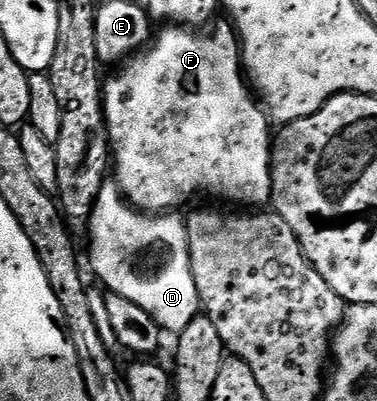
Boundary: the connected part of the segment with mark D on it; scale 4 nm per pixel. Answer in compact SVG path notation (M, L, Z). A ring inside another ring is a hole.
M107 182L99 190L99 198L93 207L92 216L87 221L87 228L93 231L93 268L112 295L127 298L127 302L135 302L135 306L143 306L143 310L147 310L147 314L151 314L151 318L155 318L157 325L166 333L181 333L187 322L199 315L201 299L195 290L191 274L189 241L186 239L187 224L182 217L180 220L177 214L138 214L127 203L116 183ZM149 244L169 244L169 257L166 258L161 272L155 273L154 276L144 276L143 273L137 272L137 255L147 251Z

